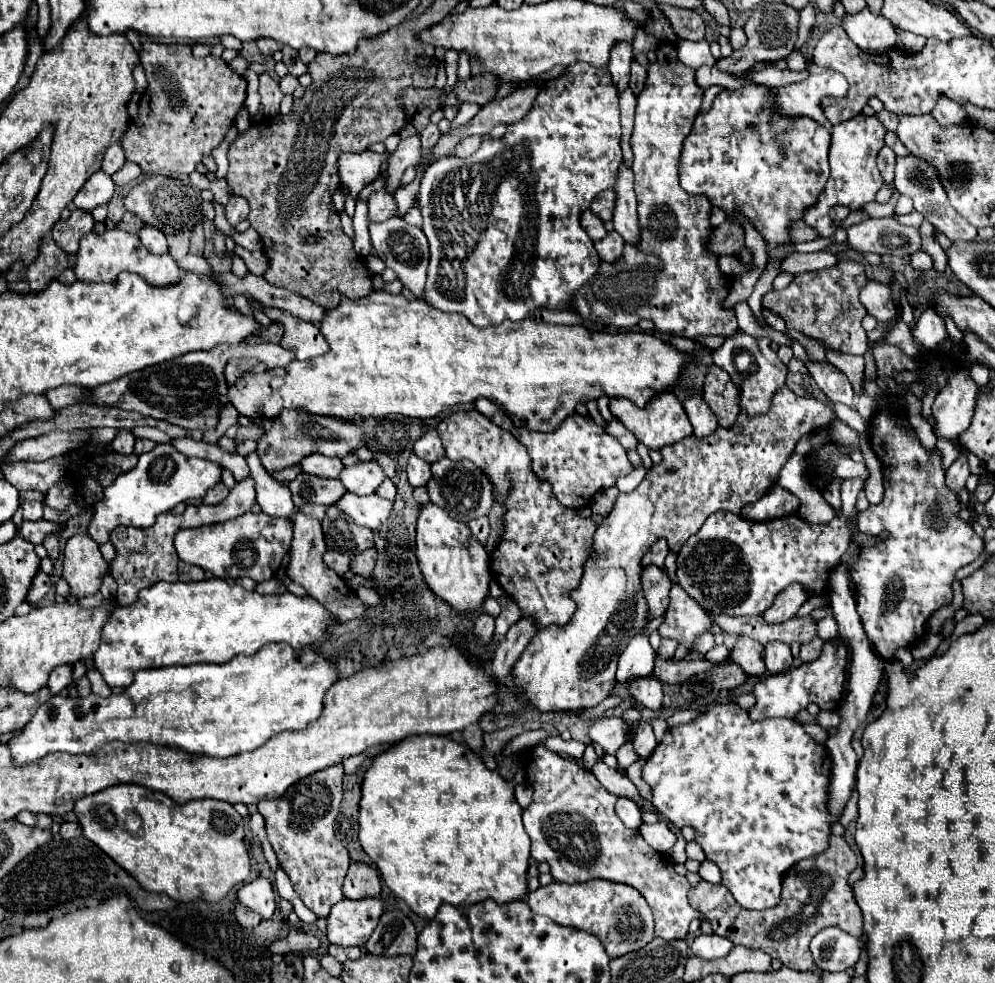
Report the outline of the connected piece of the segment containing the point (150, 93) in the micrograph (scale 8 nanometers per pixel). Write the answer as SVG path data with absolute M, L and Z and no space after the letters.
M143 39L141 65L147 73L149 87L139 103L139 117L131 121L129 129L121 137L127 161L137 163L143 173L173 171L189 175L191 171L195 171L197 163L201 163L203 157L211 155L211 151L225 141L237 113L243 109L247 97L247 81L237 75L221 57L193 57L191 47L185 43L155 43L151 39Z

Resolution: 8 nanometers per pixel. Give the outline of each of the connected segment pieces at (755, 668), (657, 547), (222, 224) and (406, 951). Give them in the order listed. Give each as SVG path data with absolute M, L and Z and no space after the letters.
M739 637L739 641L731 649L731 657L735 659L735 663L741 665L741 669L751 677L761 677L767 673L763 653L765 647L761 643L753 643L751 639L745 637Z
M659 539L657 543L653 543L651 545L651 549L643 555L643 559L641 559L641 565L657 565L657 567L665 567L663 563L665 563L665 557L667 557L667 551L669 551L669 547L667 547L667 541L665 539Z
M215 203L216 216L214 223L217 229L222 230L227 236L232 236L232 227L225 217L225 207L221 207L219 203Z
M393 909L385 911L381 915L379 925L375 927L373 935L365 943L365 951L369 955L383 955L383 957L395 957L395 955L415 955L417 951L417 931L411 919Z

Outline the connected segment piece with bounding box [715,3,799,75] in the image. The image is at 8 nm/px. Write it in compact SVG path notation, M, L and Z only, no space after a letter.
M763 3L761 7L757 7L751 13L751 17L749 17L749 21L745 25L745 33L749 37L747 45L743 49L735 51L731 57L717 59L715 67L719 71L737 75L737 73L749 71L755 61L779 61L779 59L785 59L795 49L797 25L799 25L799 11L793 11L793 7L785 7L783 3Z

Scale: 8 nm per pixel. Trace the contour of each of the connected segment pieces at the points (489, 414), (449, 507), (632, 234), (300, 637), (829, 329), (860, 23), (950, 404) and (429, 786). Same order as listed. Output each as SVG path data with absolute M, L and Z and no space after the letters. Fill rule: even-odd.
M485 397L477 399L475 407L487 419L491 419L495 425L517 435L517 439L525 445L527 453L533 459L535 475L539 479L551 483L557 501L563 503L565 507L573 507L573 509L587 507L601 489L613 487L619 477L633 471L633 465L627 459L627 451L617 443L617 439L613 435L605 433L605 429L599 427L591 417L573 413L573 415L569 415L569 419L565 419L565 423L557 431L533 433L527 429L517 429L513 425L513 421L509 419L509 415L505 415L505 411L497 403L493 403ZM601 457L603 457L603 463L599 461Z
M443 457L435 463L431 463L431 471L433 471L433 477L427 483L429 497L435 505L443 507L453 519L469 523L471 519L491 513L491 507L493 507L491 483L481 471L477 471L477 467L473 467L473 463L469 463L467 459L451 461L451 459Z
M623 163L617 173L615 181L615 209L613 209L613 223L615 231L629 243L637 243L639 227L637 227L637 199L633 191L633 171L627 169Z
M217 577L195 583L161 581L143 589L133 605L117 607L117 611L113 611L111 619L103 627L101 645L93 655L93 665L109 687L128 687L139 669L193 665L205 663L205 659L221 659L221 663L227 663L235 655L255 655L265 643L289 643L295 649L307 649L325 639L325 627L329 623L333 623L333 617L321 609L315 599L297 597L289 591L281 595L259 595Z
M839 261L835 267L795 275L791 285L783 291L769 291L763 305L777 311L789 329L797 329L809 337L821 339L829 349L863 355L869 347L861 319L867 315L859 301L859 291L867 283L863 265L855 261Z
M869 9L851 17L847 15L843 19L843 29L859 49L873 55L883 55L897 45L893 25L885 17L873 15Z
M965 359L965 371L953 375L949 383L939 391L933 403L933 433L937 437L955 441L971 423L979 387L969 377L969 361Z
M415 735L407 737L401 743L397 743L393 749L377 755L371 763L371 767L365 773L363 779L363 797L359 803L359 843L367 851L367 855L373 859L377 865L385 885L393 891L395 897L403 899L411 911L423 919L433 919L437 915L439 905L449 903L449 905L475 905L485 899L493 899L497 905L505 905L517 899L523 899L527 895L527 861L529 861L529 835L523 827L521 813L523 809L519 807L515 795L513 795L513 785L507 783L497 771L491 771L483 765L483 761L465 745L455 743L449 737L441 735Z

